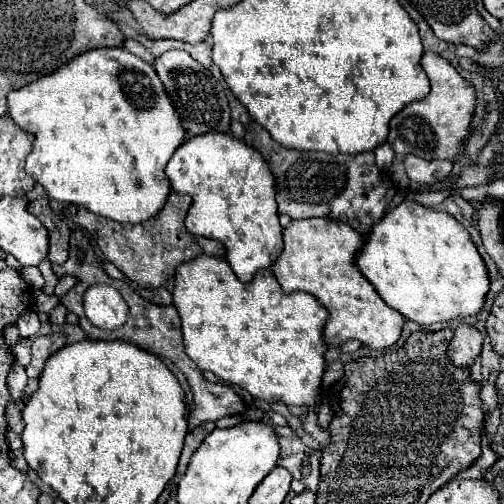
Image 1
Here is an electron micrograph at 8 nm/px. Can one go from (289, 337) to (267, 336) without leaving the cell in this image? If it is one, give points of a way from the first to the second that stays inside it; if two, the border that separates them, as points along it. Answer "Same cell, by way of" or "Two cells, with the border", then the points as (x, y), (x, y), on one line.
Same cell, by way of (279, 333)

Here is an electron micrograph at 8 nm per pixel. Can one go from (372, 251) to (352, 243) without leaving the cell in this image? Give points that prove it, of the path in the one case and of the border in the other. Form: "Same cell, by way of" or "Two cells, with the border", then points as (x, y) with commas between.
Two cells, with the border (365, 238), (363, 249), (359, 252), (356, 259), (359, 270), (375, 286), (378, 295), (391, 308), (400, 312), (406, 320)

